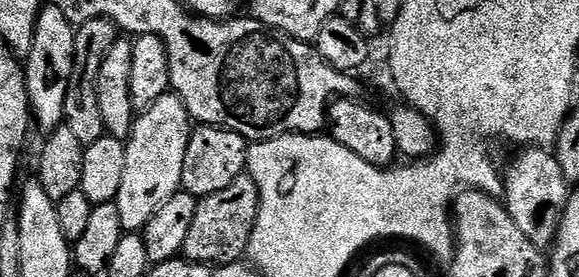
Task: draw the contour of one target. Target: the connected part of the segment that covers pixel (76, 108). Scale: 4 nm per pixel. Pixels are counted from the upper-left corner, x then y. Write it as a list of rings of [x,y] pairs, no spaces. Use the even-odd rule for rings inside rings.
[[[93,18],[81,23],[74,31],[74,63],[68,80],[68,92],[64,96],[64,124],[80,140],[83,148],[91,146],[105,134],[104,119],[100,116],[100,104],[96,104],[96,76],[108,48],[116,41],[114,23],[104,18]]]

